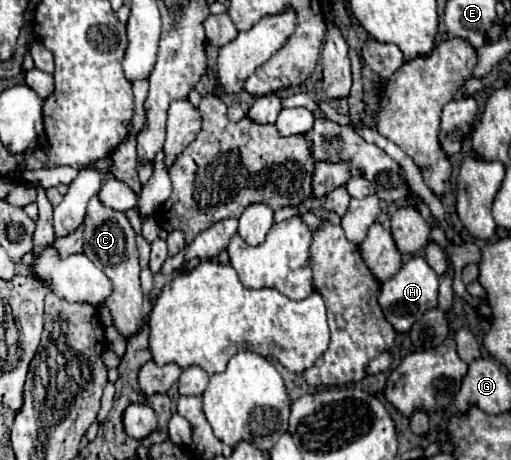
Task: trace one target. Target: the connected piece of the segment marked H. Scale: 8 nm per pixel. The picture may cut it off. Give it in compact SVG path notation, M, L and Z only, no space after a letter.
M411 257L399 273L395 273L391 279L383 281L381 293L379 293L379 307L385 315L385 319L393 325L395 331L409 331L411 325L421 319L421 315L433 307L437 307L437 287L439 277L437 273L427 265L423 257Z

